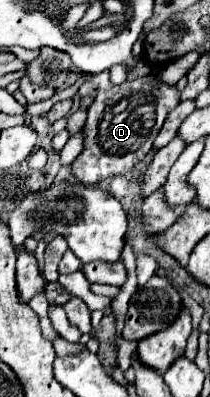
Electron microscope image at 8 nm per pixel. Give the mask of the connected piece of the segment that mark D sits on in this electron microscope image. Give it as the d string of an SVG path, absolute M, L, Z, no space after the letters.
M101 72L85 82L79 88L79 94L93 96L83 128L85 148L71 166L73 176L85 186L93 186L135 168L153 148L153 140L159 134L165 116L181 102L177 86L163 84L157 74L147 74L133 82L115 86L109 80L109 72Z

